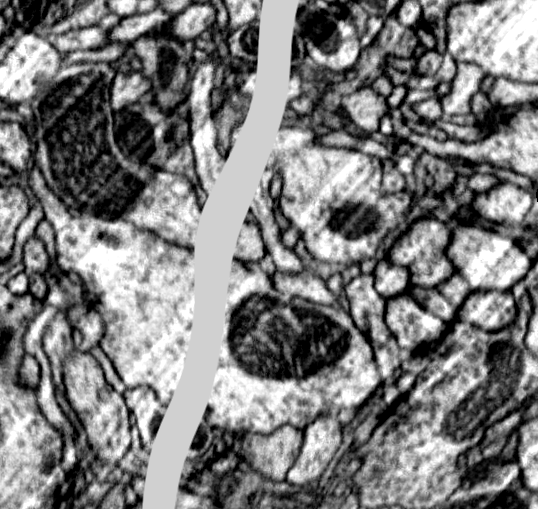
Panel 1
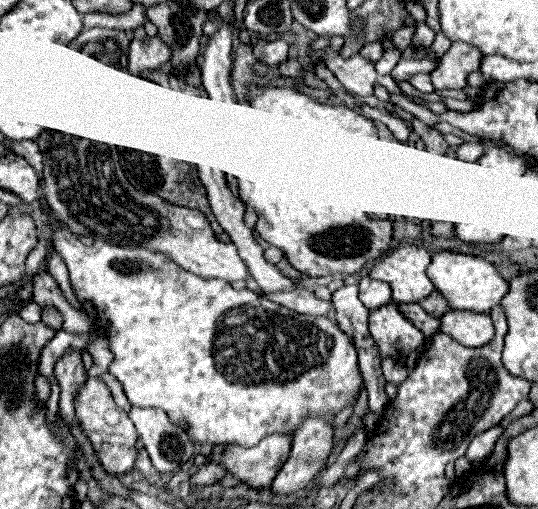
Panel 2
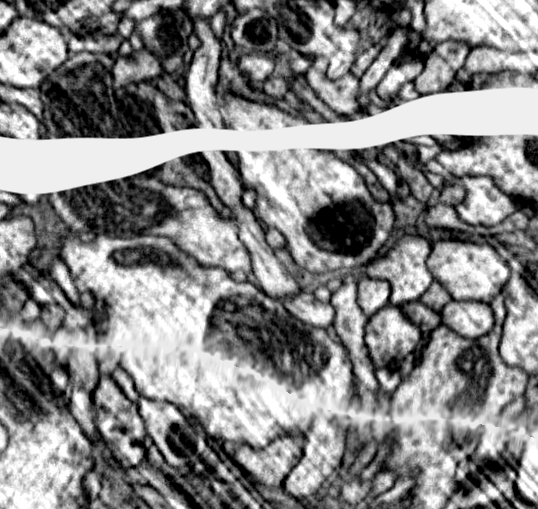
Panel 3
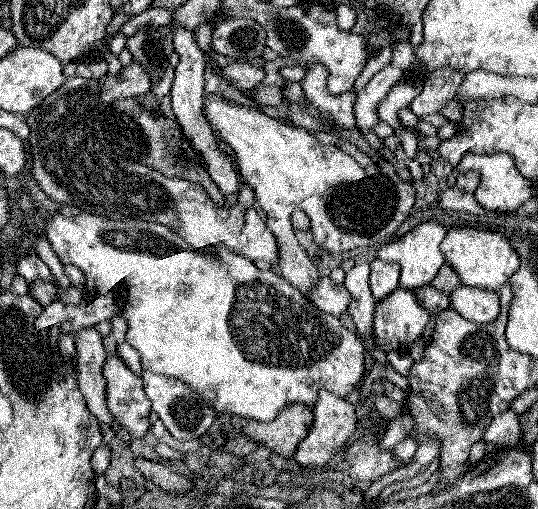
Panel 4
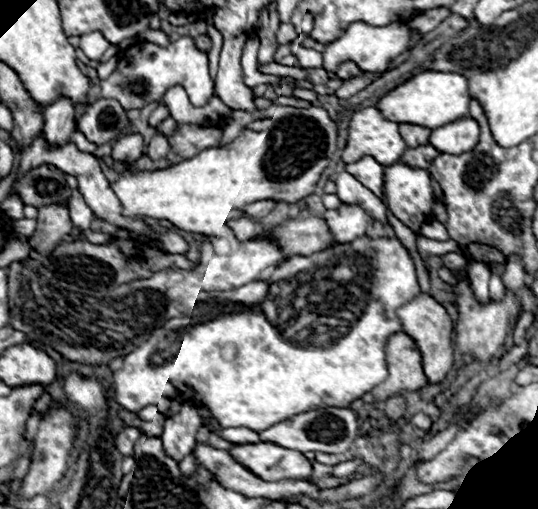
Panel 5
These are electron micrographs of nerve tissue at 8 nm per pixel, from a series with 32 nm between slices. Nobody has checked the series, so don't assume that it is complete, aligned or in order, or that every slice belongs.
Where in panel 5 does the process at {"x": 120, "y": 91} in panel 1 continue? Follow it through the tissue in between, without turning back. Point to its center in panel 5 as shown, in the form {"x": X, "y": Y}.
{"x": 55, "y": 225}

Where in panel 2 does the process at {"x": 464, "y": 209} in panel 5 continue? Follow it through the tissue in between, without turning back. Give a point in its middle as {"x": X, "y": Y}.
{"x": 459, "y": 390}

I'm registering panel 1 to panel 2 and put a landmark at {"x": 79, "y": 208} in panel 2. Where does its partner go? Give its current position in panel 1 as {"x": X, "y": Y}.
{"x": 71, "y": 178}

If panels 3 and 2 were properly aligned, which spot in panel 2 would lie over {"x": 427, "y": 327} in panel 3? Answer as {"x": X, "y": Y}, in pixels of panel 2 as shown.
{"x": 429, "y": 331}

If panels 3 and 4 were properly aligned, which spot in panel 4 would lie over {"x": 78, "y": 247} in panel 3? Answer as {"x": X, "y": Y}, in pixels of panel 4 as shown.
{"x": 58, "y": 220}

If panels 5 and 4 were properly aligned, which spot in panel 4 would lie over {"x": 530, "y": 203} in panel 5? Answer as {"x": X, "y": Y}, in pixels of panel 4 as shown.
{"x": 501, "y": 408}

